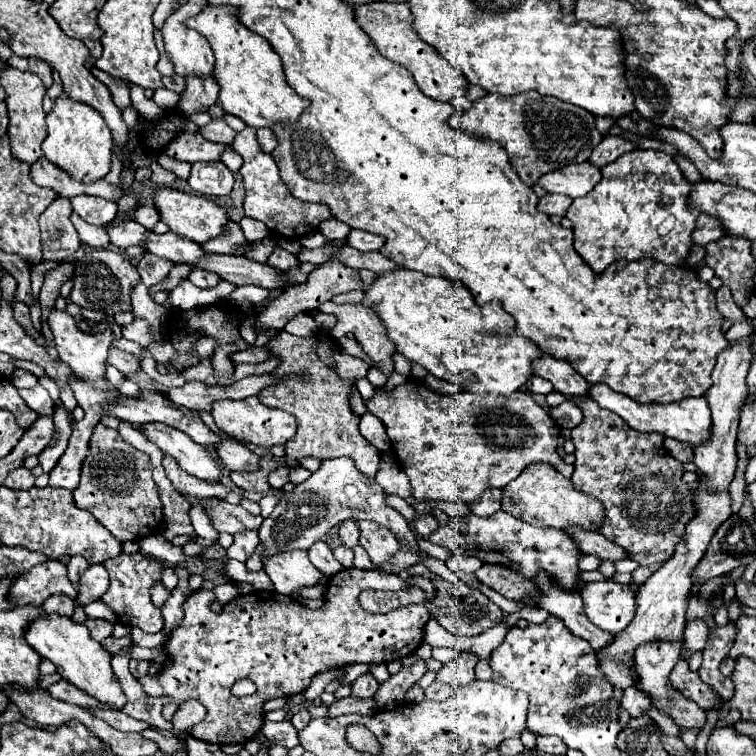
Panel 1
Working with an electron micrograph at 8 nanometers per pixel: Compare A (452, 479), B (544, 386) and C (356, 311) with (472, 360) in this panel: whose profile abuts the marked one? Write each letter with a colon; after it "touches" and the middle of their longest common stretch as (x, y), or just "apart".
A: touches (491, 394)
B: touches (527, 381)
C: touches (383, 324)

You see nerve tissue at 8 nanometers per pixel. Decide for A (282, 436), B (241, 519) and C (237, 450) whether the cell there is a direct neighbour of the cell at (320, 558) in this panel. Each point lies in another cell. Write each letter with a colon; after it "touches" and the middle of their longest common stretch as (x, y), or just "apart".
A: apart
B: apart
C: apart

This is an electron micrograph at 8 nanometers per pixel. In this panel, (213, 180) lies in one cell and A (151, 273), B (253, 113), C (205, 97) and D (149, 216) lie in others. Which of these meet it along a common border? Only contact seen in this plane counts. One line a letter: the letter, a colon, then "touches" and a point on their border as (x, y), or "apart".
A: apart
B: apart
C: apart
D: apart

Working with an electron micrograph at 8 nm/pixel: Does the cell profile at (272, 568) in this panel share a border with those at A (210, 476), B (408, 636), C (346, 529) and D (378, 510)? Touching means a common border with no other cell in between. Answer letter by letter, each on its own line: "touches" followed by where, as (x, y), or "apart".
A: apart
B: touches (280, 593)
C: apart
D: touches (285, 551)

